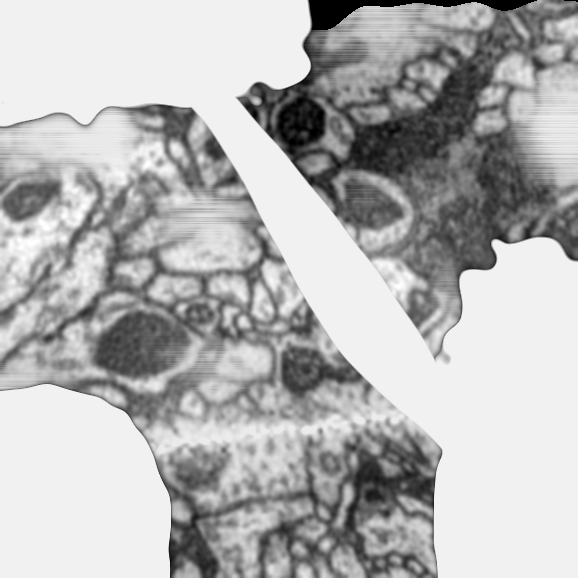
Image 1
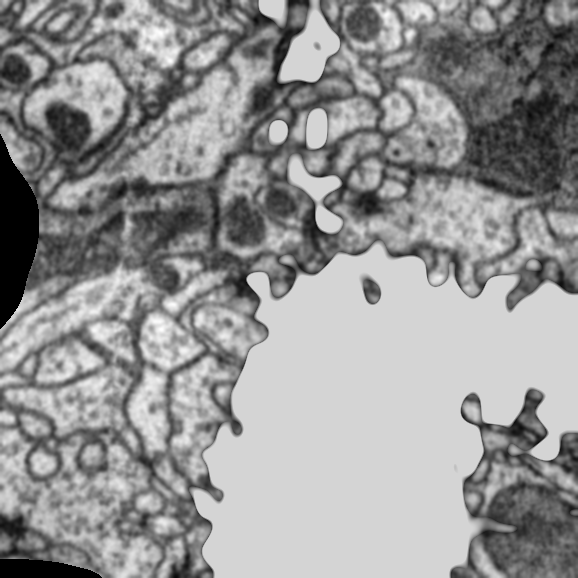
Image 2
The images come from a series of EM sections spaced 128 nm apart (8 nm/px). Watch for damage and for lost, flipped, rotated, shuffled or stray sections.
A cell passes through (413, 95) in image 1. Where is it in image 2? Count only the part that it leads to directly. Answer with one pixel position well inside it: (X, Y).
(479, 19)

